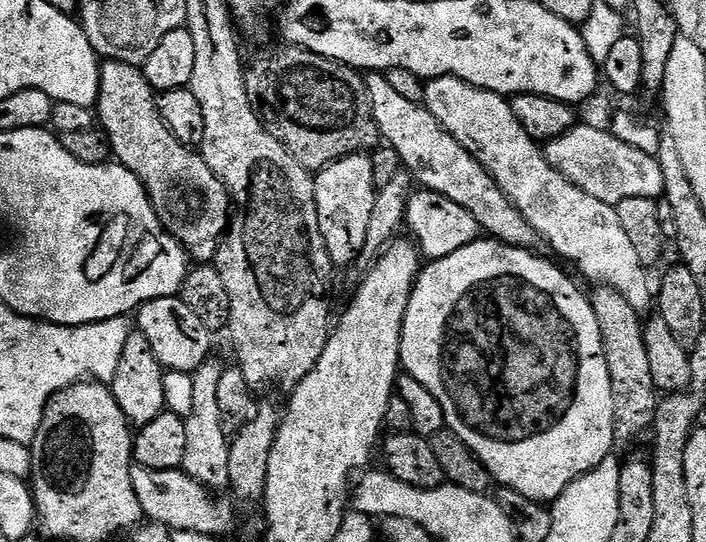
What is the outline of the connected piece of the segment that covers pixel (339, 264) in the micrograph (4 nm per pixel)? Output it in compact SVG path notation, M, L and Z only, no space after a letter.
M368 154L343 156L321 168L314 176L316 181L314 198L318 210L318 226L322 230L322 242L326 242L326 250L337 269L344 268L347 264L357 263L359 254L364 249L366 226L370 226L370 214L374 211L374 198L378 191L374 184L371 160L372 157Z

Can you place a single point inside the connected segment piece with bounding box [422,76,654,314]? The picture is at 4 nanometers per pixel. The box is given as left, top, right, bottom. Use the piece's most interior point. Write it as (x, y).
(582, 229)

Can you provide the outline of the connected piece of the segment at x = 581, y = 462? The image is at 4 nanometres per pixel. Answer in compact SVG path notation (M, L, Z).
M481 238L446 258L425 263L406 306L400 363L407 375L418 378L418 382L422 382L422 386L426 386L426 390L438 398L447 431L453 432L462 438L462 442L466 442L466 446L470 446L470 450L484 463L497 485L518 490L518 494L532 500L554 502L564 493L566 486L570 486L570 482L594 470L594 466L613 455L616 444L614 394L610 394L610 370L606 370L602 334L598 330L598 318L594 318L591 299L559 268L559 263L551 264L536 254L526 248L515 248L513 244L503 244L500 240Z

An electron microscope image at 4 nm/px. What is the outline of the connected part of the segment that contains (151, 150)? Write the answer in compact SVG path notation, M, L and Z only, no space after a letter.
M104 60L100 65L100 93L94 109L109 145L110 152L126 170L133 172L148 191L153 210L158 214L162 226L183 246L184 251L196 262L212 262L220 241L230 223L230 197L228 188L206 166L203 155L189 145L178 142L171 130L164 125L164 119L156 109L156 96L150 82L146 82L143 71L135 64Z

